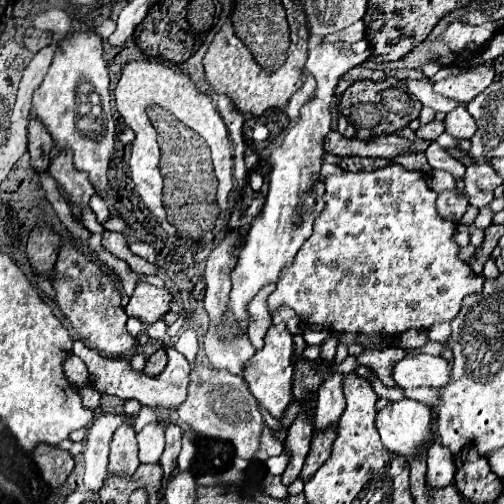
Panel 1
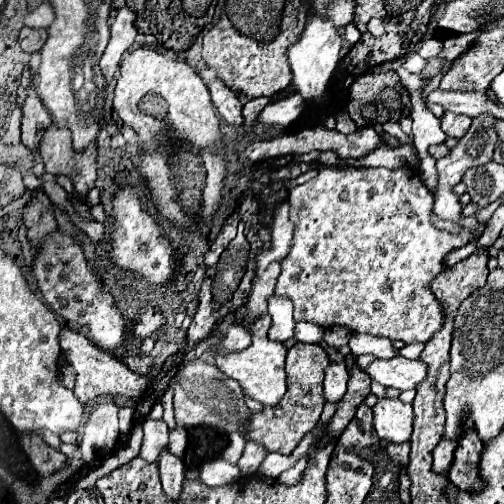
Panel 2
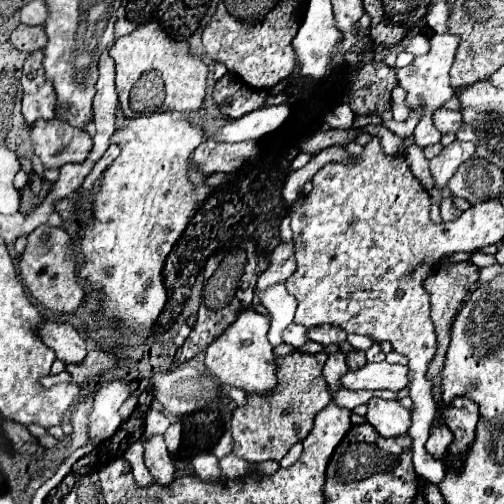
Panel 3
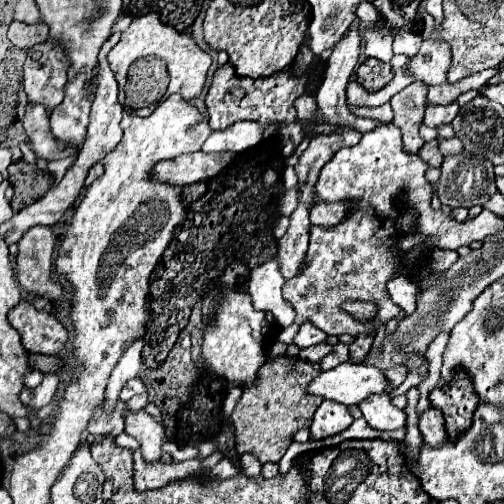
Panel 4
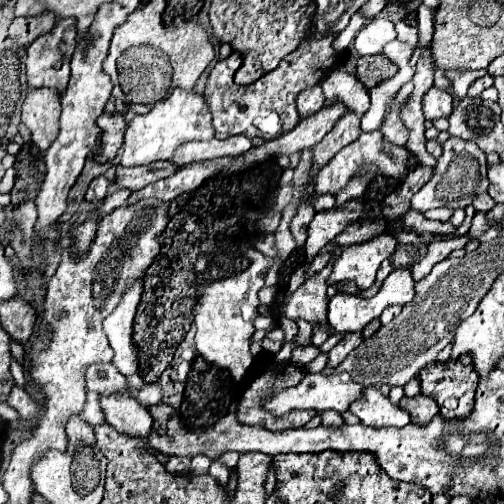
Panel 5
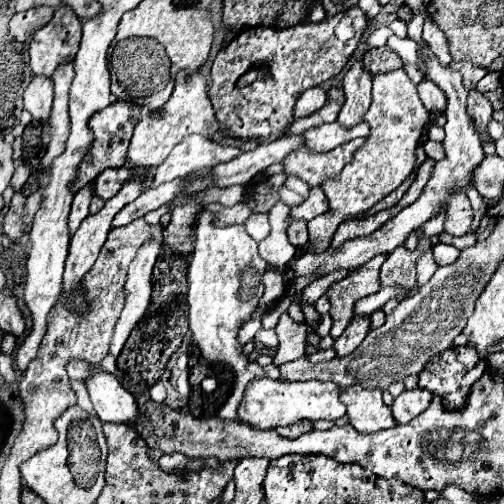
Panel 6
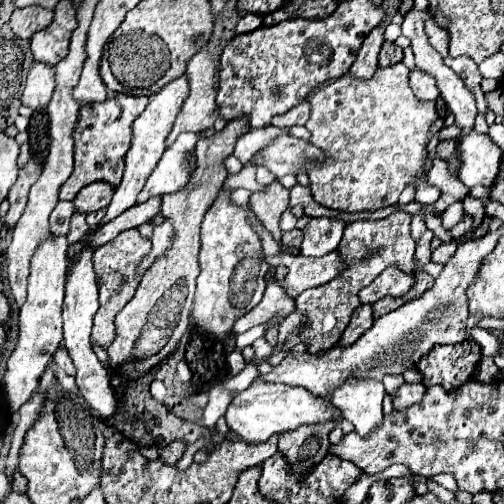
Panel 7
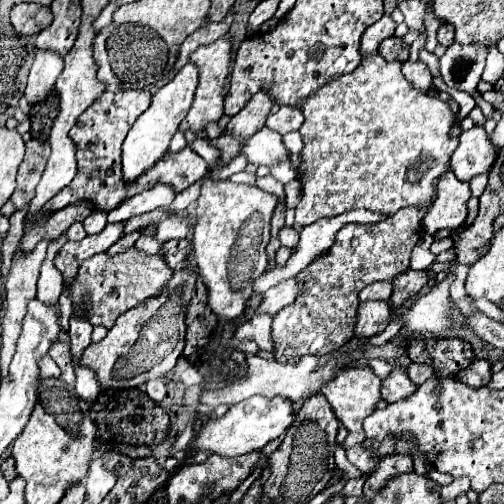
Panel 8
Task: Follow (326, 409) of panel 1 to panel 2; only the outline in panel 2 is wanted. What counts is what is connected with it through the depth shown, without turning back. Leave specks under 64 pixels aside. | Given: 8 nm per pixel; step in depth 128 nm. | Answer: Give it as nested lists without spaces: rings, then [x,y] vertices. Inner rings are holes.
[[[330,362],[330,366],[326,368],[326,376],[324,376],[324,398],[328,402],[338,402],[346,392],[346,384],[348,384],[346,364]]]

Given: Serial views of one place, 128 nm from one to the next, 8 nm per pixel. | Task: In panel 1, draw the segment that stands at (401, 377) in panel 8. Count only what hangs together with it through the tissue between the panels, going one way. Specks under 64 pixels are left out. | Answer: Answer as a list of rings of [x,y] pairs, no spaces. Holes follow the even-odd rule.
[[[436,440],[428,450],[428,474],[426,474],[428,486],[442,488],[452,484],[454,480],[454,458],[452,452]]]

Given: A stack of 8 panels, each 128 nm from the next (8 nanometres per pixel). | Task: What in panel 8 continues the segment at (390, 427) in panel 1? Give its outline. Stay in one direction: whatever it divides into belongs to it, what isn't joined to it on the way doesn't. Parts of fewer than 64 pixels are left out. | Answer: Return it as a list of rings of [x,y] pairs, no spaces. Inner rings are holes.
[[[348,368],[342,370],[336,378],[332,378],[330,382],[326,382],[320,392],[326,396],[328,404],[332,406],[334,414],[338,416],[338,420],[348,428],[348,436],[342,442],[342,448],[348,450],[356,444],[362,444],[364,440],[364,430],[362,430],[362,420],[374,412],[376,402],[380,400],[380,384],[382,380],[372,372],[372,368]]]

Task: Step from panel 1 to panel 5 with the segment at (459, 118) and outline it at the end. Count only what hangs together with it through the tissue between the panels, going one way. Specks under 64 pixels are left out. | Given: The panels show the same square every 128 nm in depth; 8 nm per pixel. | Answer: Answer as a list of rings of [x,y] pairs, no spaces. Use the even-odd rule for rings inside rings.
[[[432,86],[426,94],[424,94],[424,100],[422,100],[422,110],[424,110],[424,116],[426,120],[436,120],[440,116],[450,116],[452,114],[452,98],[448,96],[446,90],[440,90],[436,86]]]

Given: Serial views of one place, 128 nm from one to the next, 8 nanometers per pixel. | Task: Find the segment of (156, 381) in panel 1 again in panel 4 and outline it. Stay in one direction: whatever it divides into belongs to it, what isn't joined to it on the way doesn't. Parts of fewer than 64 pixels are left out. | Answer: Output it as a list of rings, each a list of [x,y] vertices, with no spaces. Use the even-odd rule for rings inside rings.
[[[22,300],[8,312],[10,326],[20,334],[22,346],[28,352],[58,356],[68,340],[68,332],[48,312],[36,310],[30,302]]]

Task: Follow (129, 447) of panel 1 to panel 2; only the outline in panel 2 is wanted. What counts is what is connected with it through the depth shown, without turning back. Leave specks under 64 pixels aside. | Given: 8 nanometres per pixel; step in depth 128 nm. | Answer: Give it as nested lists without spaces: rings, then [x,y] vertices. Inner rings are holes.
[[[122,406],[120,408],[120,434],[122,434],[122,442],[118,444],[118,450],[126,444],[128,432],[132,428],[132,414],[134,414],[134,408],[132,406]]]

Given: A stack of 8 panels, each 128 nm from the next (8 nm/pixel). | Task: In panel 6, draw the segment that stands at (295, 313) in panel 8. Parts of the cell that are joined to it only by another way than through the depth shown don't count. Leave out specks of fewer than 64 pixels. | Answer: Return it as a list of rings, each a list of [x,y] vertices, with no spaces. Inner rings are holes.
[[[386,254],[374,256],[364,266],[356,268],[356,272],[350,272],[346,278],[334,282],[326,290],[326,296],[330,300],[330,316],[332,316],[330,336],[334,340],[344,332],[348,322],[354,318],[354,304],[360,298],[378,292],[380,288],[378,270],[384,260],[386,260]]]

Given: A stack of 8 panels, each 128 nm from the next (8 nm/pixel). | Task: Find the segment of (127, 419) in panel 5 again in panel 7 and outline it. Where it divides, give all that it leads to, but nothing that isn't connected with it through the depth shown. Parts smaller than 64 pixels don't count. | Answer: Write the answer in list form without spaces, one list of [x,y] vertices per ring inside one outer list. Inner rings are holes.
[[[180,76],[180,78],[172,80],[170,84],[166,84],[160,92],[152,94],[146,110],[134,120],[134,124],[132,124],[132,146],[126,152],[124,178],[122,178],[120,186],[116,188],[110,206],[106,208],[106,216],[104,216],[102,224],[108,222],[110,218],[120,216],[124,210],[128,210],[128,208],[132,208],[136,204],[136,196],[140,194],[142,186],[146,184],[148,176],[152,174],[152,170],[156,168],[158,160],[162,158],[162,154],[166,150],[166,138],[168,138],[168,134],[172,130],[172,124],[174,124],[176,116],[180,114],[182,104],[184,104],[186,98],[188,98],[188,78],[186,76]],[[80,252],[80,260],[70,268],[68,280],[66,280],[66,298],[64,298],[64,348],[68,348],[68,354],[78,370],[76,374],[76,386],[84,400],[102,416],[108,418],[112,412],[116,412],[116,398],[114,390],[110,386],[110,376],[104,364],[96,358],[92,344],[90,344],[90,332],[92,332],[92,320],[98,310],[98,284],[92,270],[92,252]]]

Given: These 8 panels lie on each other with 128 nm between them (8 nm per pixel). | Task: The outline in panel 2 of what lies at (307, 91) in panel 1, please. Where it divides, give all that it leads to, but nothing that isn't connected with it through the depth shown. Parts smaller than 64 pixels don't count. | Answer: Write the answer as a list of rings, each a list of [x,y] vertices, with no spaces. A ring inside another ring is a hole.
[[[296,92],[292,96],[272,100],[258,116],[258,122],[264,126],[288,126],[300,118],[304,110],[302,96]]]

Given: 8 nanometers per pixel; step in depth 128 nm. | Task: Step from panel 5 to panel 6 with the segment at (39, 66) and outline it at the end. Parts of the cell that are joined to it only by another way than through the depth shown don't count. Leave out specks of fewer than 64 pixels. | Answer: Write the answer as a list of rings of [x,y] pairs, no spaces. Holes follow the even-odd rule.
[[[60,6],[52,20],[40,28],[30,42],[30,68],[38,76],[52,76],[60,62],[78,52],[82,24],[70,6]]]

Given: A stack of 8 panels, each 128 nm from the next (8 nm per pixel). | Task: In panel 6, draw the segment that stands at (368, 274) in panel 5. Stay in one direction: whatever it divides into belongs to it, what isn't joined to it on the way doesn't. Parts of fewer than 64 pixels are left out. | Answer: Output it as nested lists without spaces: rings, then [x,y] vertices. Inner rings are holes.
[[[336,270],[336,272],[328,274],[328,276],[324,276],[324,278],[316,278],[316,280],[312,280],[312,282],[302,290],[302,300],[314,306],[316,300],[328,290],[328,284],[330,284],[334,278],[340,280],[340,276],[346,276],[346,274],[348,274],[346,270]]]

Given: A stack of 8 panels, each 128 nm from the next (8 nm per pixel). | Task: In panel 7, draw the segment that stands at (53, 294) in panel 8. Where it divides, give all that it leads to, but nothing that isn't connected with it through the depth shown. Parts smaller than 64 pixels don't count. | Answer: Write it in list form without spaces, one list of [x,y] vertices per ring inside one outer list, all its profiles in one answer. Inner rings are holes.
[[[58,202],[58,206],[50,214],[50,232],[52,236],[66,236],[70,228],[72,202]]]

